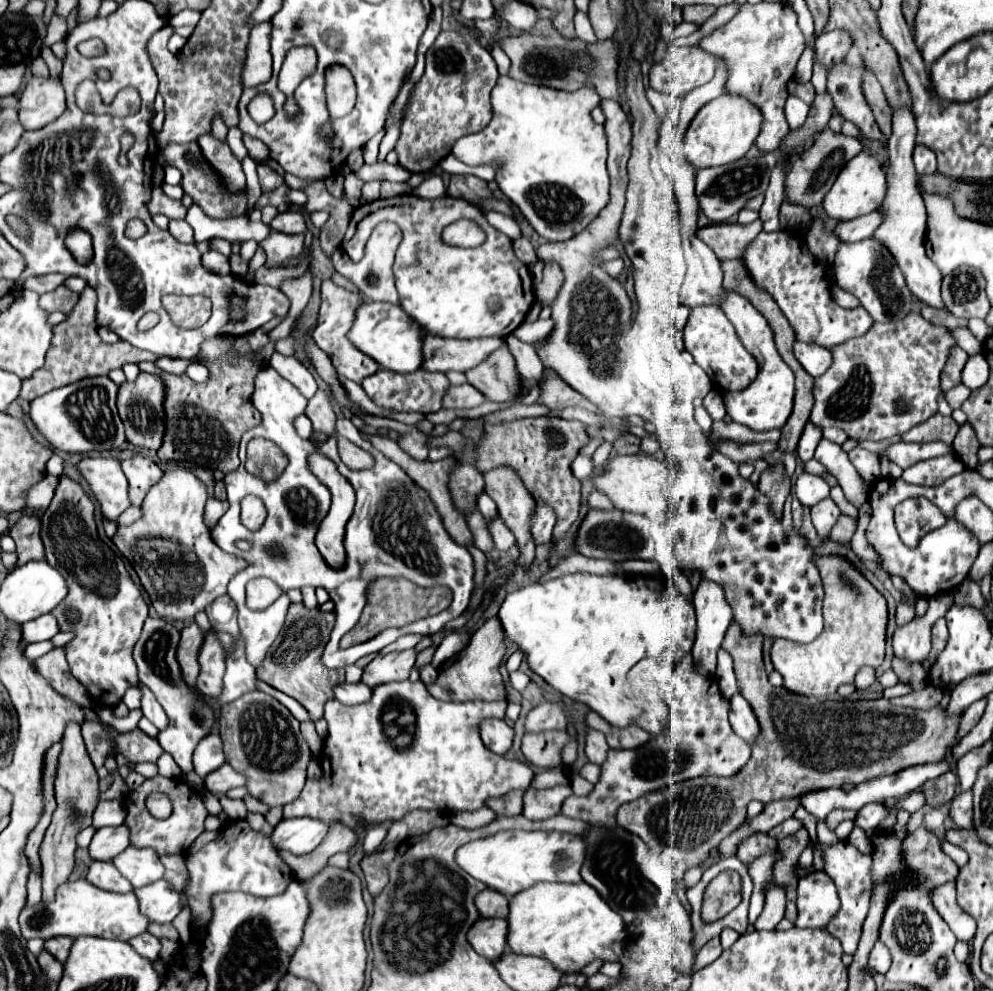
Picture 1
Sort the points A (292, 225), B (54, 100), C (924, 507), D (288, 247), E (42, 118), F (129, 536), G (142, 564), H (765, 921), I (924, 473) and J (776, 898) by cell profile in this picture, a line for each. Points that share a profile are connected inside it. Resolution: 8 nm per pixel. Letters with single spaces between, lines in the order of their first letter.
A
B E
C
D
F G
H J
I

